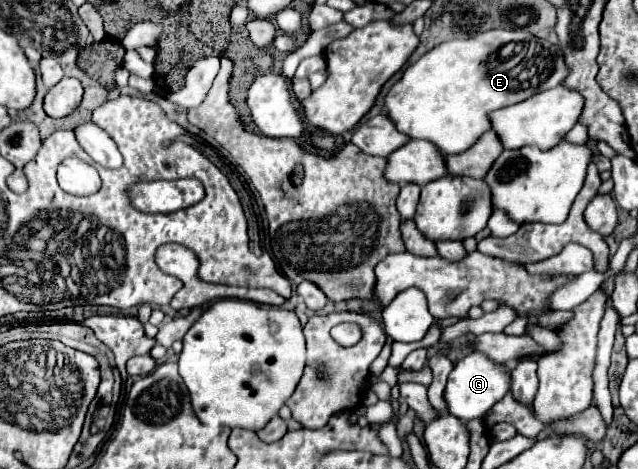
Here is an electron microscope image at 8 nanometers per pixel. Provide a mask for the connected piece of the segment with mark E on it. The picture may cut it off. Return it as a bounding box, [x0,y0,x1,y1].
[385,28,567,154]

